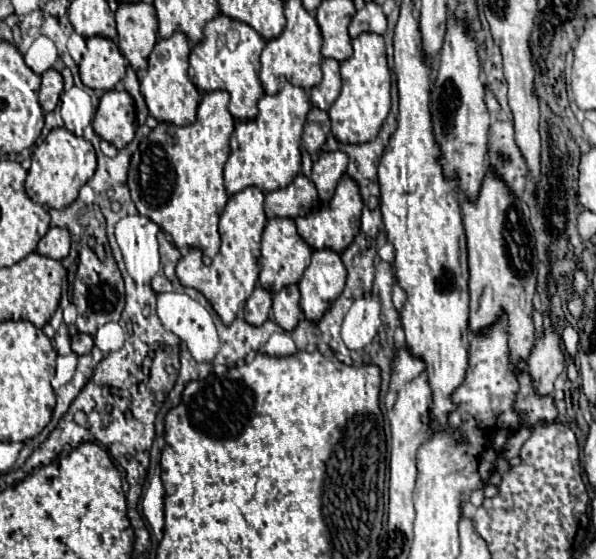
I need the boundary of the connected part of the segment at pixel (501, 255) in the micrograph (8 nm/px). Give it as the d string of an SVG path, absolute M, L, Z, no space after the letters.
M488 169L488 175L484 177L484 183L482 183L482 189L480 189L480 195L478 195L478 199L476 199L474 203L470 203L470 201L462 201L462 221L464 221L464 227L466 227L466 239L468 239L468 265L470 265L470 321L468 321L468 325L470 325L470 331L472 331L474 335L482 333L482 331L490 329L494 323L498 323L498 321L500 321L500 317L502 317L502 313L506 313L506 317L508 317L508 349L510 349L510 351L508 351L508 355L510 355L510 363L512 363L512 365L514 365L514 369L516 369L518 361L526 361L526 359L530 357L530 353L532 353L532 349L534 349L534 341L536 341L536 337L534 337L534 323L532 323L532 299L534 299L534 293L536 293L536 273L538 273L538 259L536 259L534 233L532 233L532 225L530 225L530 209L528 209L528 205L526 205L526 201L524 201L524 199L518 199L518 197L514 197L514 195L510 193L510 189L506 189L506 185L502 185L502 181L498 181L498 177L494 177L492 169Z

